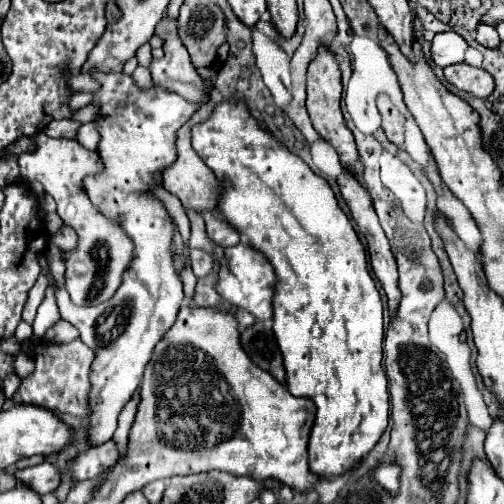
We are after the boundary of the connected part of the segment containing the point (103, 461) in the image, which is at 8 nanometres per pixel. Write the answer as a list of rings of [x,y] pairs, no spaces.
[[[105,442],[97,448],[89,448],[85,454],[79,454],[75,462],[69,466],[75,480],[87,480],[95,478],[103,472],[103,468],[113,466],[117,462],[117,448],[113,442]]]

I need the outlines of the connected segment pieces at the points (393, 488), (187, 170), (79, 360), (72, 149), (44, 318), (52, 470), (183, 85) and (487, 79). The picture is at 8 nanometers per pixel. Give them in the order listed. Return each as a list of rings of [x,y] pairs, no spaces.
[[[381,464],[375,472],[375,480],[381,482],[381,486],[387,488],[389,492],[397,492],[397,488],[399,488],[399,470],[393,464]]]
[[[209,104],[209,108],[203,108],[201,112],[195,112],[193,118],[187,124],[181,126],[181,130],[177,132],[176,140],[177,164],[173,164],[173,168],[167,168],[165,172],[162,172],[164,188],[176,195],[184,208],[193,209],[199,214],[201,212],[211,212],[215,208],[217,192],[221,192],[221,190],[219,190],[219,184],[217,184],[217,178],[213,176],[213,172],[205,166],[205,162],[201,162],[201,158],[197,156],[191,146],[191,126],[207,120],[207,116],[211,116],[213,108],[215,108],[215,104]]]
[[[79,338],[67,344],[53,344],[53,342],[37,342],[33,346],[33,360],[35,370],[27,378],[21,380],[21,386],[13,394],[13,402],[17,404],[35,404],[41,408],[49,408],[53,412],[67,412],[79,418],[89,416],[89,374],[91,364],[95,360],[95,352],[83,344]]]
[[[45,132],[35,134],[33,144],[33,152],[19,154],[21,178],[41,182],[45,192],[55,198],[61,220],[73,226],[79,236],[77,248],[67,252],[61,250],[65,262],[65,288],[71,302],[75,306],[97,306],[107,302],[121,284],[121,274],[133,258],[133,242],[117,228],[117,224],[113,224],[113,220],[105,220],[105,216],[93,208],[89,196],[85,196],[85,188],[81,188],[81,180],[89,176],[89,172],[97,172],[97,168],[101,168],[101,160],[97,160],[95,152],[79,146],[75,140],[55,140],[45,136]]]
[[[47,286],[45,290],[45,298],[37,310],[37,318],[33,322],[33,332],[35,334],[45,334],[49,326],[53,326],[55,322],[59,322],[59,310],[57,310],[57,302],[55,302],[55,288]]]
[[[45,460],[39,466],[17,470],[15,478],[29,484],[39,494],[49,494],[49,492],[55,492],[61,484],[61,470],[55,464]]]
[[[163,16],[155,28],[155,34],[163,40],[165,56],[161,60],[153,58],[153,64],[149,64],[153,82],[165,84],[165,88],[173,88],[173,92],[187,98],[189,102],[201,100],[201,96],[205,96],[205,84],[203,78],[195,72],[187,48],[177,36],[177,20]]]
[[[465,62],[445,68],[445,78],[459,90],[465,90],[477,98],[485,98],[495,90],[495,80],[483,68],[469,66]]]

